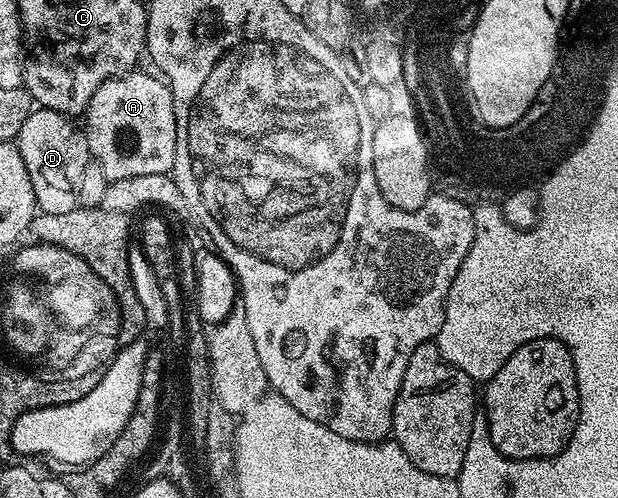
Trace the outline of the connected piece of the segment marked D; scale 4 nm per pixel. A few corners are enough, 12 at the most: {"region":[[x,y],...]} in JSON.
{"region":[[35,108],[16,139],[44,214],[79,209],[91,160],[65,114]]}

